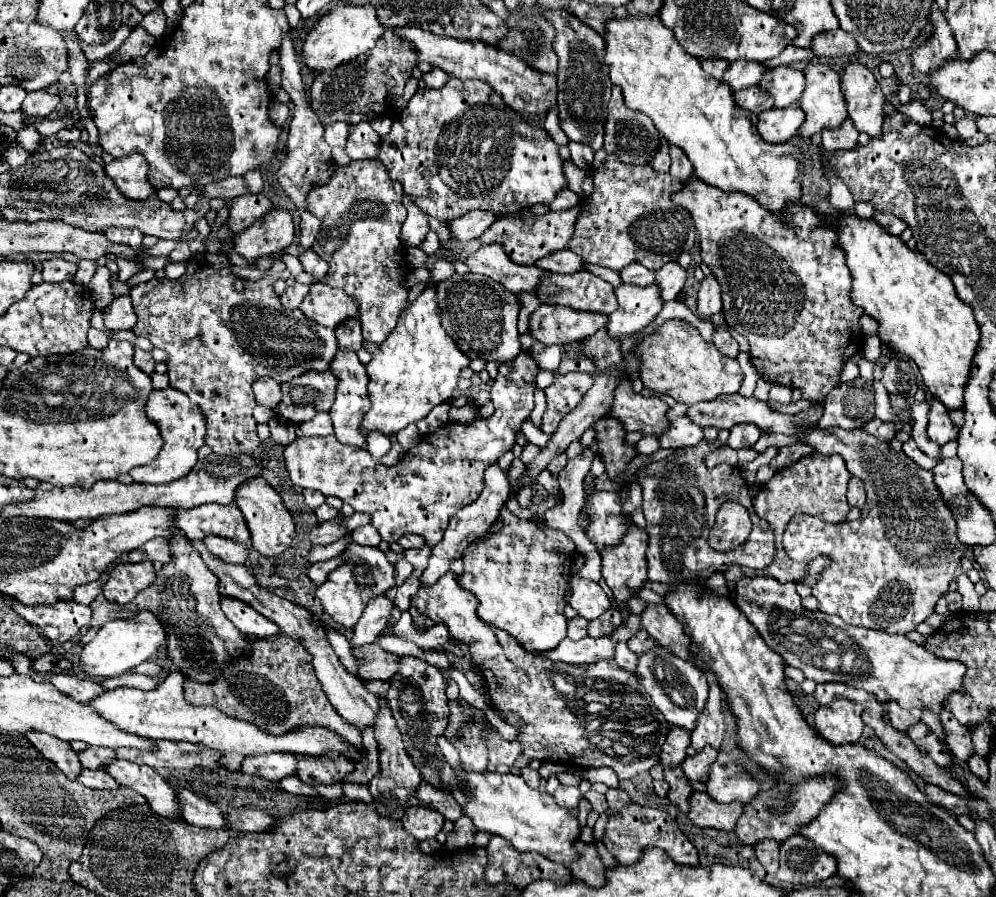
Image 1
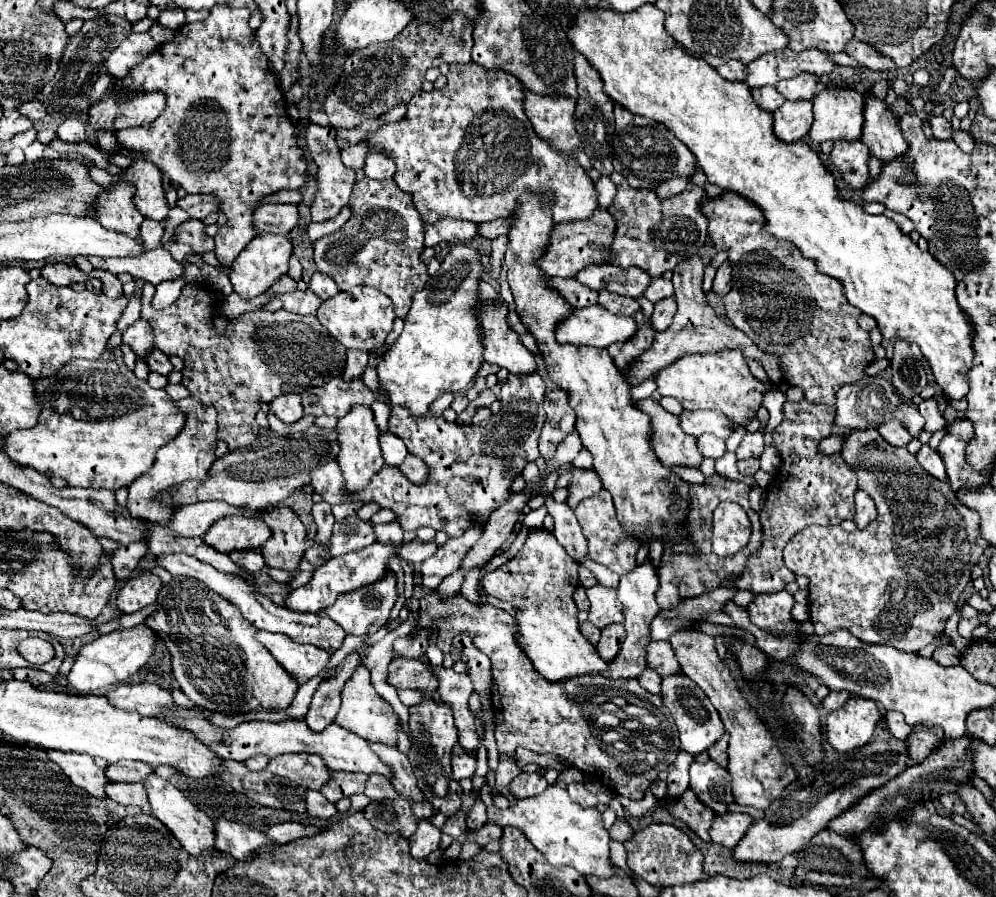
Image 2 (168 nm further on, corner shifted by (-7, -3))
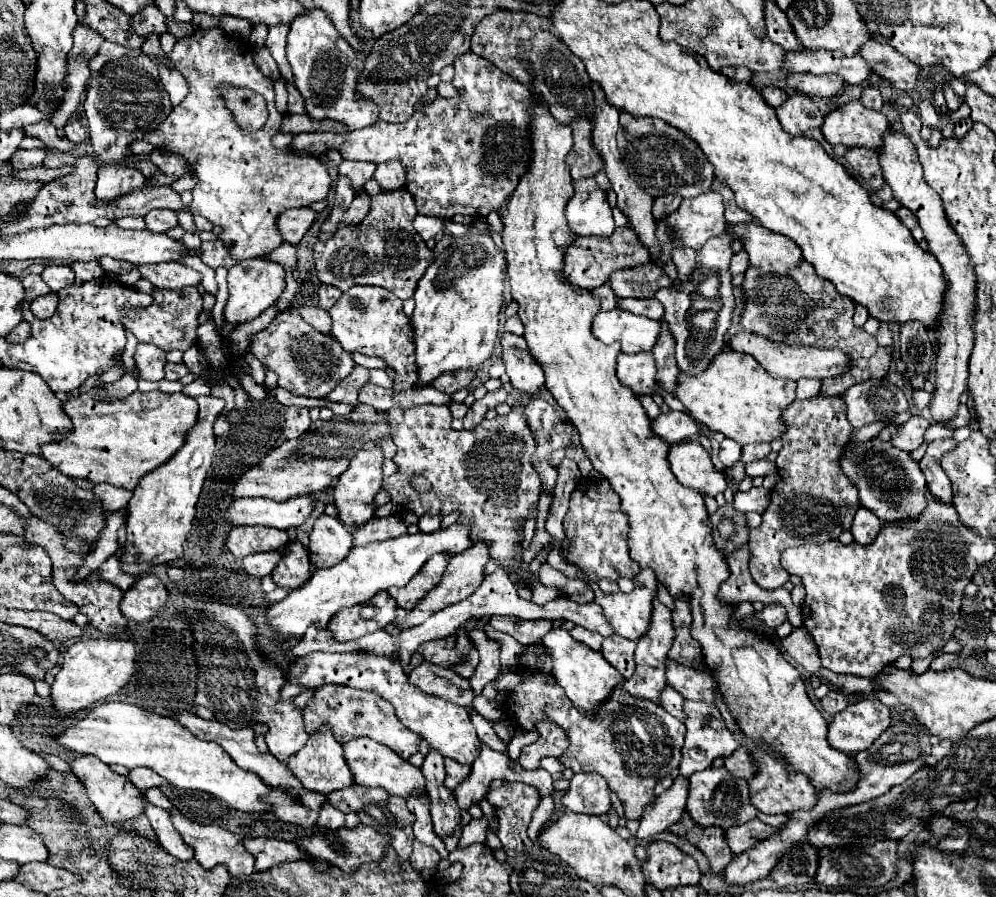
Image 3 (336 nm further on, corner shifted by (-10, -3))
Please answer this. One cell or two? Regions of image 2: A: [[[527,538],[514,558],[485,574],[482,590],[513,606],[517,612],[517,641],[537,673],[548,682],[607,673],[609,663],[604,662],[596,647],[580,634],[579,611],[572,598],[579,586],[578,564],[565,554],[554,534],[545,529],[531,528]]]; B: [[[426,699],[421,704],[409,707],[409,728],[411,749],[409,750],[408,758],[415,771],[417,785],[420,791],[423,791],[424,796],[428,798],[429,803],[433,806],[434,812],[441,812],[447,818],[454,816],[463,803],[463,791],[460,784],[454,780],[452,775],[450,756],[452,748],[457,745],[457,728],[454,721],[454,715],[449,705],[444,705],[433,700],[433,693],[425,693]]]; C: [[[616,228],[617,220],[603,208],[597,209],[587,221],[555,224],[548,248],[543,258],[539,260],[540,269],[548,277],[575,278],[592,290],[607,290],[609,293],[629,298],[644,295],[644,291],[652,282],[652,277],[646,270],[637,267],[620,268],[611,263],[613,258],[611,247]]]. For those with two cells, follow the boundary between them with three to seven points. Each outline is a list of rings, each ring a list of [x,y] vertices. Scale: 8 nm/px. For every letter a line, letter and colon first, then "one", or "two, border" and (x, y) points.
A: one
B: one
C: two, border (610, 263), (592, 264), (582, 269), (575, 277)

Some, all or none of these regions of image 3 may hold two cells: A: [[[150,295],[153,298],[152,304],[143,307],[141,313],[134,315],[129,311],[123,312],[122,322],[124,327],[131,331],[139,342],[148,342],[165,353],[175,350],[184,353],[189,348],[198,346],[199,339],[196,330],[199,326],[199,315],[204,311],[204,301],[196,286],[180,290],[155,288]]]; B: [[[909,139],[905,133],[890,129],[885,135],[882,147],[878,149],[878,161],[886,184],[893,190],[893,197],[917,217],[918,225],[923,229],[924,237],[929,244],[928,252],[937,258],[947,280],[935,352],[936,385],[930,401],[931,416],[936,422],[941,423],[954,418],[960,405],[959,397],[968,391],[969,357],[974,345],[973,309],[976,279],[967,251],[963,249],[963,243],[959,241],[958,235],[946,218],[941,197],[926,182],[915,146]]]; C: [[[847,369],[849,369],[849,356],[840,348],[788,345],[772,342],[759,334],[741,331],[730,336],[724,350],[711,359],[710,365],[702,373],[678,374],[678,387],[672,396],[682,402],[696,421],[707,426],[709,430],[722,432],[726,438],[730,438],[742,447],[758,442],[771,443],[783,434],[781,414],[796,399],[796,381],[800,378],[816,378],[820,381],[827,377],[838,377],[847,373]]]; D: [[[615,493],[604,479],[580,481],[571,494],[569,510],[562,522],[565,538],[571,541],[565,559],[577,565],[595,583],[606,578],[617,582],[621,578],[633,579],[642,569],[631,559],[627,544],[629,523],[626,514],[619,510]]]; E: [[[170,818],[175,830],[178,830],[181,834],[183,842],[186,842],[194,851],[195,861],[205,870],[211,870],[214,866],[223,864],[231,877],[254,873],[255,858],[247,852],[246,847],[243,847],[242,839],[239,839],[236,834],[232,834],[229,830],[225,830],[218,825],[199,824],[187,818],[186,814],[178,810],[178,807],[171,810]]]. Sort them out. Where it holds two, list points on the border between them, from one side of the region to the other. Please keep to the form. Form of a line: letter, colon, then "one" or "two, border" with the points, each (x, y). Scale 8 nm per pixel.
A: one
B: one
C: two, border (725, 348), (747, 353), (774, 377), (784, 377), (795, 381)
D: one
E: one

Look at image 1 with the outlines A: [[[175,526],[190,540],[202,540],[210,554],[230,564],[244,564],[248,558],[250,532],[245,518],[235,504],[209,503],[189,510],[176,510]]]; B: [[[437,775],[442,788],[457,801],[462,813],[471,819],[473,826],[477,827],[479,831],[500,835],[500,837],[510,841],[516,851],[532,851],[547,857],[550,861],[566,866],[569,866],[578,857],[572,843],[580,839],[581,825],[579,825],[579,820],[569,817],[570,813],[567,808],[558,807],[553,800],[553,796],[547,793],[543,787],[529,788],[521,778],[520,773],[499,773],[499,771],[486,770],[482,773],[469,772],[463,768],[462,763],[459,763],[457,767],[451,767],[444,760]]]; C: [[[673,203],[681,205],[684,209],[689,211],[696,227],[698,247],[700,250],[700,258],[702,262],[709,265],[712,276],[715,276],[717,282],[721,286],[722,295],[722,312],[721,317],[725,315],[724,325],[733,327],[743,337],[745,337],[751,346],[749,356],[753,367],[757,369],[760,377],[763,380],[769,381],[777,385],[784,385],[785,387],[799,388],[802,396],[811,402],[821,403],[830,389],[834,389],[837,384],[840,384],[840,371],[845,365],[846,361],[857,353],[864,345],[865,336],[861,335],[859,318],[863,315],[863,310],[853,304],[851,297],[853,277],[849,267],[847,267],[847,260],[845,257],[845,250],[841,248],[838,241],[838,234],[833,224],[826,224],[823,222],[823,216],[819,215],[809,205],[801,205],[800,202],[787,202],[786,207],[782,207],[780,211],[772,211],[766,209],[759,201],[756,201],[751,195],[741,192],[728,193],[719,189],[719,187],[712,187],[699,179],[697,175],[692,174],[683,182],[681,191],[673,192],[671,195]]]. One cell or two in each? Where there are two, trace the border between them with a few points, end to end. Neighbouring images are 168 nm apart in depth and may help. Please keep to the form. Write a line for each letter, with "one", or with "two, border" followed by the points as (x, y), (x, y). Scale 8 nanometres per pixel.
A: two, border (202, 540), (208, 534), (217, 534), (248, 546)
B: one
C: one

